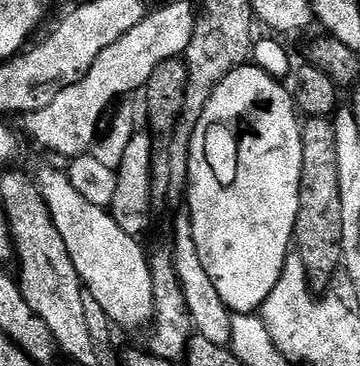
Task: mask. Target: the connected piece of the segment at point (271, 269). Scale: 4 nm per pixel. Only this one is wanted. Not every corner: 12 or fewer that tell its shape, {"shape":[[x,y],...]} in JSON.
{"shape":[[276,40],[214,89],[186,209],[218,297],[259,312],[294,243],[302,119]]}

